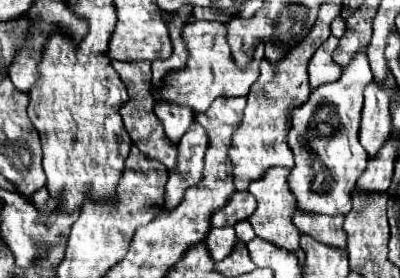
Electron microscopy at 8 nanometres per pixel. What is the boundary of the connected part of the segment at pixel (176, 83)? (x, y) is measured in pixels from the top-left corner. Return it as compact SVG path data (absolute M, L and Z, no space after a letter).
M191 20L183 28L183 42L187 50L191 50L187 66L179 70L171 70L161 84L151 84L151 94L155 104L157 102L169 102L169 104L181 104L189 106L195 112L205 112L211 102L219 96L247 96L251 84L259 76L259 64L263 60L263 46L255 50L253 62L247 68L235 68L227 44L227 32L223 32L221 22L205 22L205 20Z

